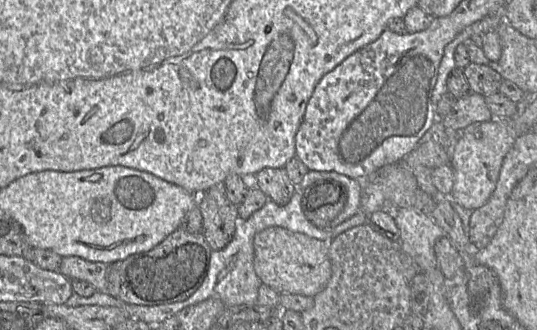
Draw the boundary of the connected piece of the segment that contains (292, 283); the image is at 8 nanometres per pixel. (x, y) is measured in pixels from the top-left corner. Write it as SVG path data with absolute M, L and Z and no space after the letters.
M268 227L253 240L254 269L264 285L279 294L290 293L314 297L323 291L332 275L328 241L282 227Z

